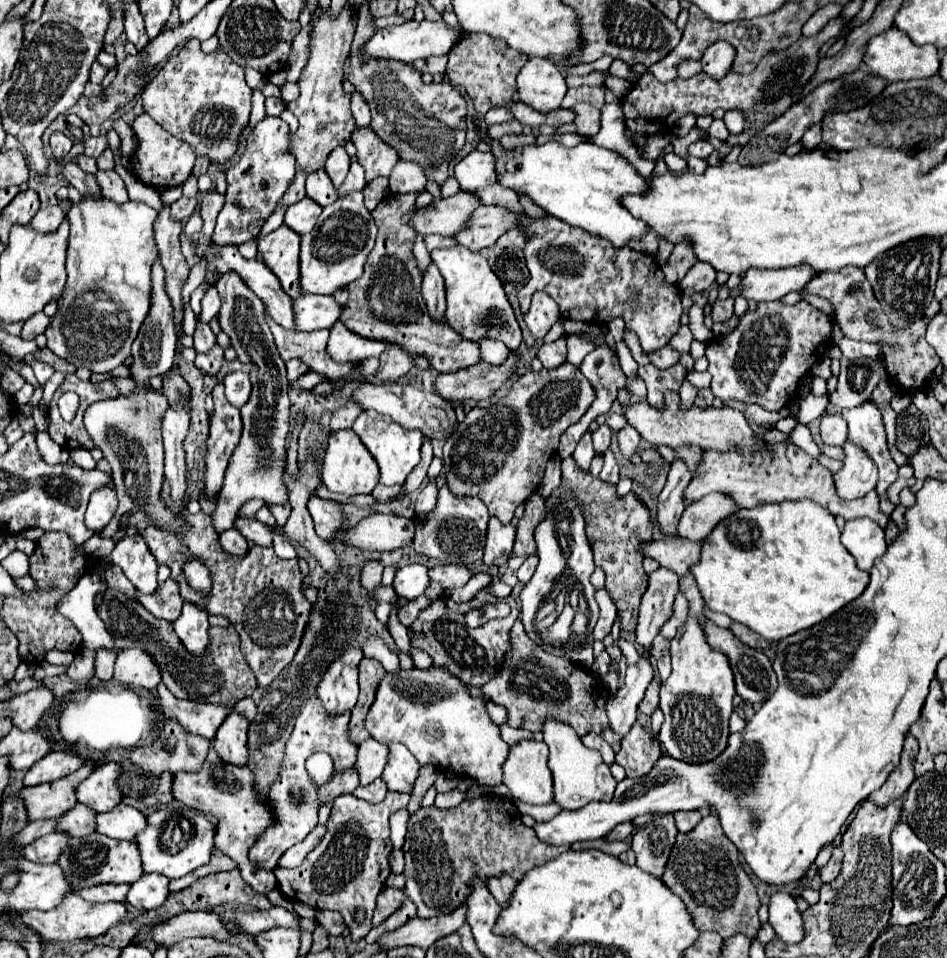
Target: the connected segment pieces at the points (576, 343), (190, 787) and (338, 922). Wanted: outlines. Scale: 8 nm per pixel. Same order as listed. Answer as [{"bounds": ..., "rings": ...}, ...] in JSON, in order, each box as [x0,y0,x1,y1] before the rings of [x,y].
[{"bounds":[566,335,594,367],"rings":[[[568,335],[566,343],[568,343],[568,363],[576,365],[576,367],[580,367],[586,353],[590,353],[594,349],[594,343],[580,341],[580,335]]]},{"bounds":[174,749,277,893],"rings":[[[210,749],[204,767],[198,773],[176,773],[174,775],[174,799],[188,805],[190,809],[212,813],[218,819],[220,831],[216,831],[216,847],[230,855],[238,865],[242,879],[255,892],[268,893],[277,887],[277,880],[272,871],[256,867],[248,859],[250,845],[274,825],[274,809],[268,805],[268,797],[262,797],[254,785],[254,773],[248,767],[234,767],[220,763],[214,749]]]},{"bounds":[316,911,346,937],"rings":[[[318,911],[316,921],[328,931],[328,935],[334,935],[334,937],[342,935],[342,931],[346,929],[346,925],[342,921],[342,915],[334,913],[334,911]]]}]

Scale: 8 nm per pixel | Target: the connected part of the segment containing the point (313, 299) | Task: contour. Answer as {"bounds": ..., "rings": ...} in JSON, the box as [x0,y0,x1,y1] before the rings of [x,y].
{"bounds":[294,295,342,331],"rings":[[[304,295],[294,301],[296,311],[296,329],[298,331],[316,331],[316,329],[332,329],[342,313],[342,305],[330,295]]]}

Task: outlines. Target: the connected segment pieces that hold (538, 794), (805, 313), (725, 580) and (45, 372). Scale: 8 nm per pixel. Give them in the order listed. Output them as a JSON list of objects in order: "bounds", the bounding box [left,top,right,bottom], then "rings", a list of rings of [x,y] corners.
[{"bounds":[502,739,552,805],"rings":[[[522,739],[510,747],[510,753],[502,765],[502,773],[504,773],[502,783],[508,787],[514,799],[530,805],[544,805],[552,801],[552,773],[546,761],[548,761],[548,749],[544,741]]]},{"bounds":[706,301,832,411],"rings":[[[780,301],[760,303],[756,311],[748,311],[738,327],[726,335],[718,337],[708,343],[706,357],[708,357],[708,373],[712,375],[712,393],[720,397],[722,401],[728,399],[740,399],[740,401],[754,401],[756,405],[768,409],[768,411],[780,411],[786,405],[786,397],[796,395],[796,385],[800,379],[806,377],[812,365],[818,363],[822,357],[822,351],[826,351],[828,343],[832,339],[832,321],[830,317],[812,307],[806,301],[798,301],[796,305],[782,305]]]},{"bounds":[692,499,870,641],"rings":[[[810,499],[766,503],[726,517],[706,537],[700,563],[692,567],[692,573],[710,611],[732,617],[768,641],[780,641],[802,629],[810,629],[810,625],[818,625],[818,621],[824,621],[862,595],[870,581],[870,573],[858,569],[854,557],[842,545],[834,517]]]},{"bounds":[32,361,54,383],"rings":[[[34,361],[32,363],[32,369],[34,369],[34,375],[38,379],[38,383],[46,383],[52,375],[54,375],[54,369],[48,365],[48,363],[40,363],[40,361]]]}]

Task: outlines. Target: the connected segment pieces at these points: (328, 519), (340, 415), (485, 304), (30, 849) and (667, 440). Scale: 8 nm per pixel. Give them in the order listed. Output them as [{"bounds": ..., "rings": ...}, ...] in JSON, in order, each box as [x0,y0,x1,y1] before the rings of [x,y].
[{"bounds":[308,497,342,539],"rings":[[[312,497],[308,501],[308,511],[314,519],[314,527],[318,537],[322,539],[332,539],[334,533],[340,529],[342,525],[342,513],[336,501],[324,501],[318,497]]]},{"bounds":[332,403,362,431],"rings":[[[346,403],[342,409],[338,409],[334,415],[332,415],[332,431],[338,431],[338,429],[346,429],[346,427],[352,427],[352,423],[356,421],[358,413],[362,413],[362,409],[358,409],[358,405],[354,403]]]},{"bounds":[432,245,522,351],"rings":[[[462,245],[452,249],[436,249],[432,251],[432,259],[446,283],[446,321],[456,329],[456,333],[468,341],[480,341],[488,335],[502,341],[510,351],[516,351],[522,343],[520,325],[506,299],[500,279],[488,265],[488,259],[482,253],[474,253]]]},{"bounds":[24,831,70,863],"rings":[[[54,831],[54,833],[40,837],[32,845],[26,845],[24,857],[28,861],[34,861],[34,863],[56,863],[58,857],[62,855],[62,849],[66,849],[68,843],[70,843],[68,833]]]},{"bounds":[626,393,768,453],"rings":[[[666,393],[666,407],[664,411],[658,411],[656,407],[644,403],[628,405],[626,407],[626,419],[628,423],[654,447],[666,445],[670,449],[678,449],[682,445],[698,445],[702,449],[732,449],[738,445],[742,453],[750,453],[750,449],[762,449],[762,445],[768,445],[760,435],[752,431],[752,427],[744,421],[742,413],[736,409],[716,409],[716,407],[692,407],[688,411],[680,409],[680,397],[676,393]]]}]

